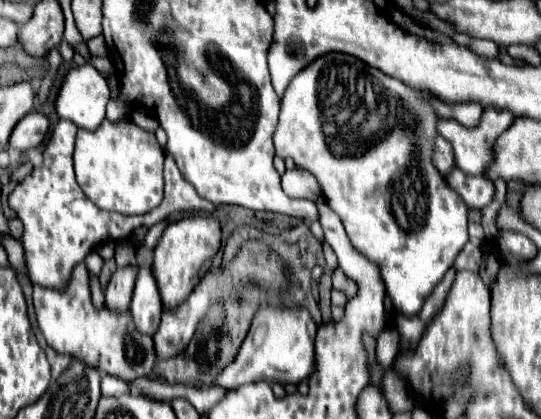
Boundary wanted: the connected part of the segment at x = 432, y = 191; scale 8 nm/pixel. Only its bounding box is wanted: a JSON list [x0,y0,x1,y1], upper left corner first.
[274,53,468,317]

